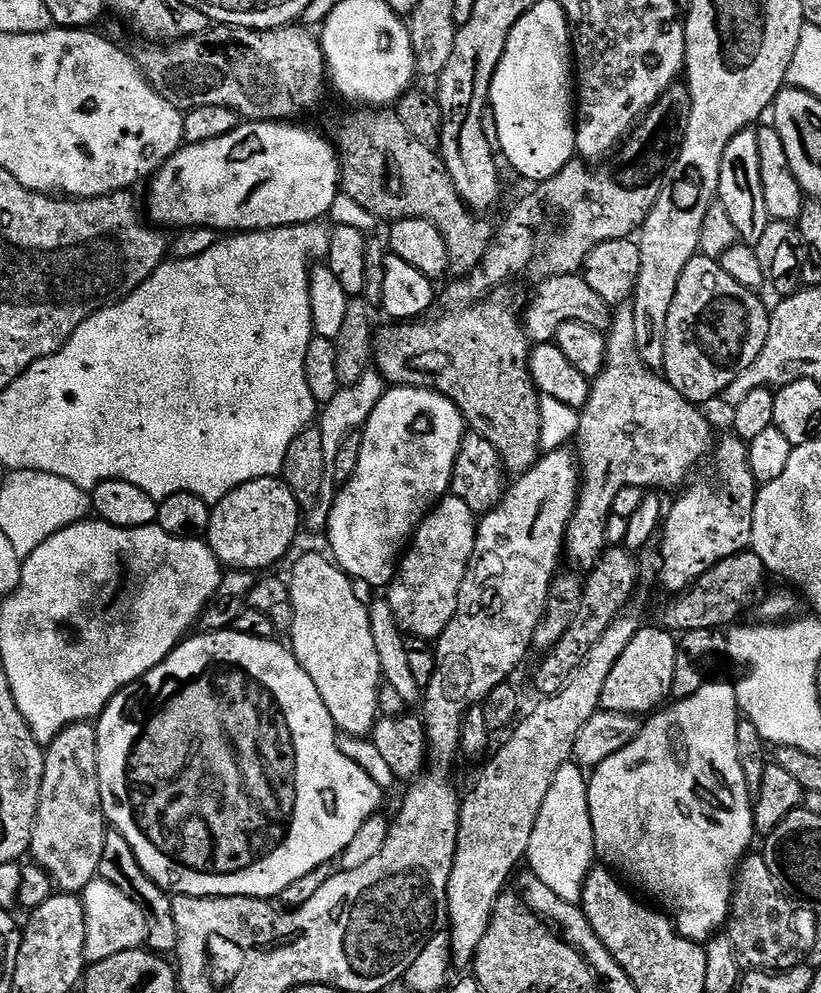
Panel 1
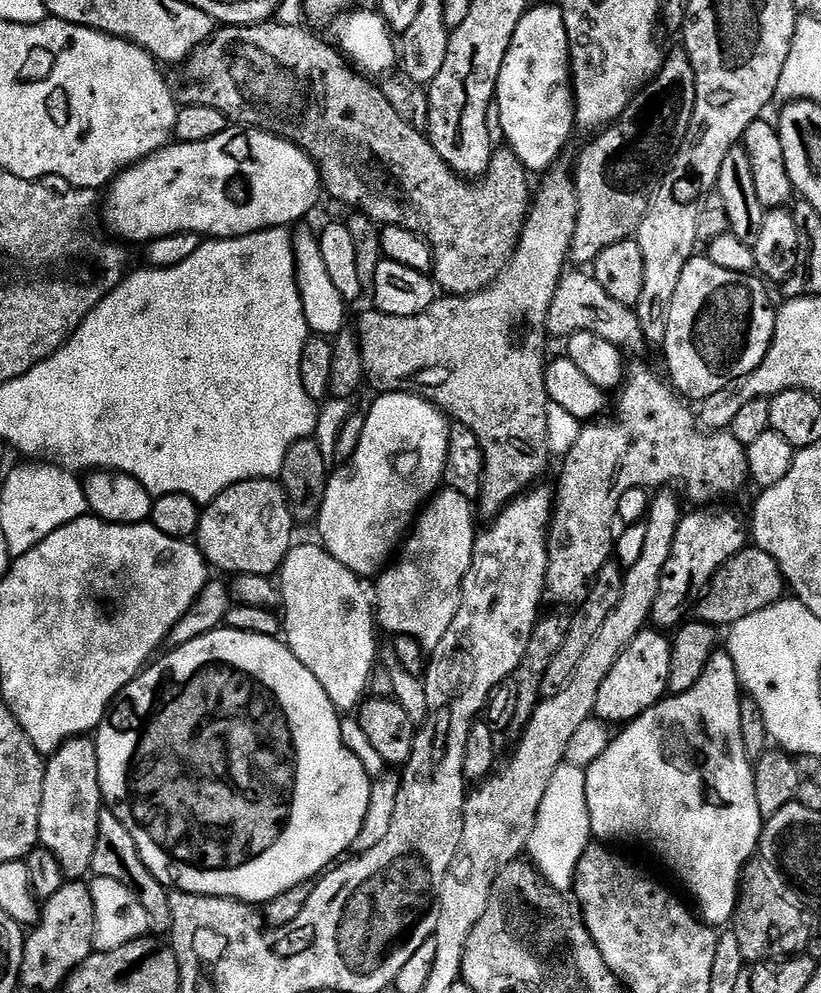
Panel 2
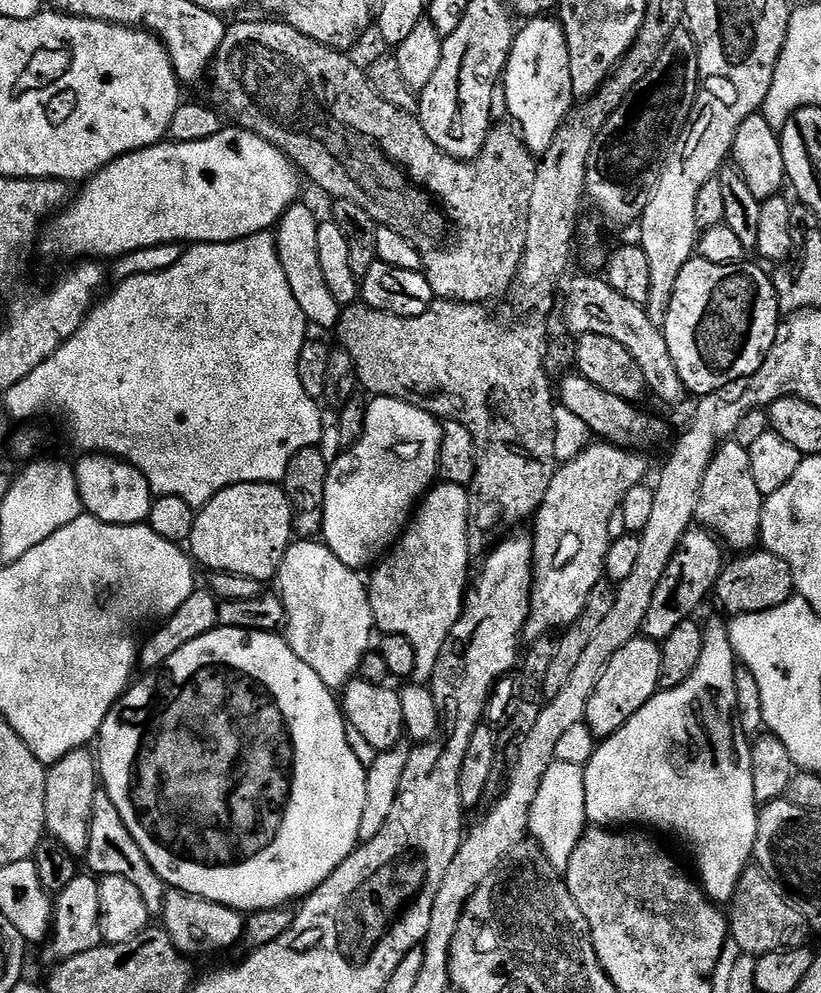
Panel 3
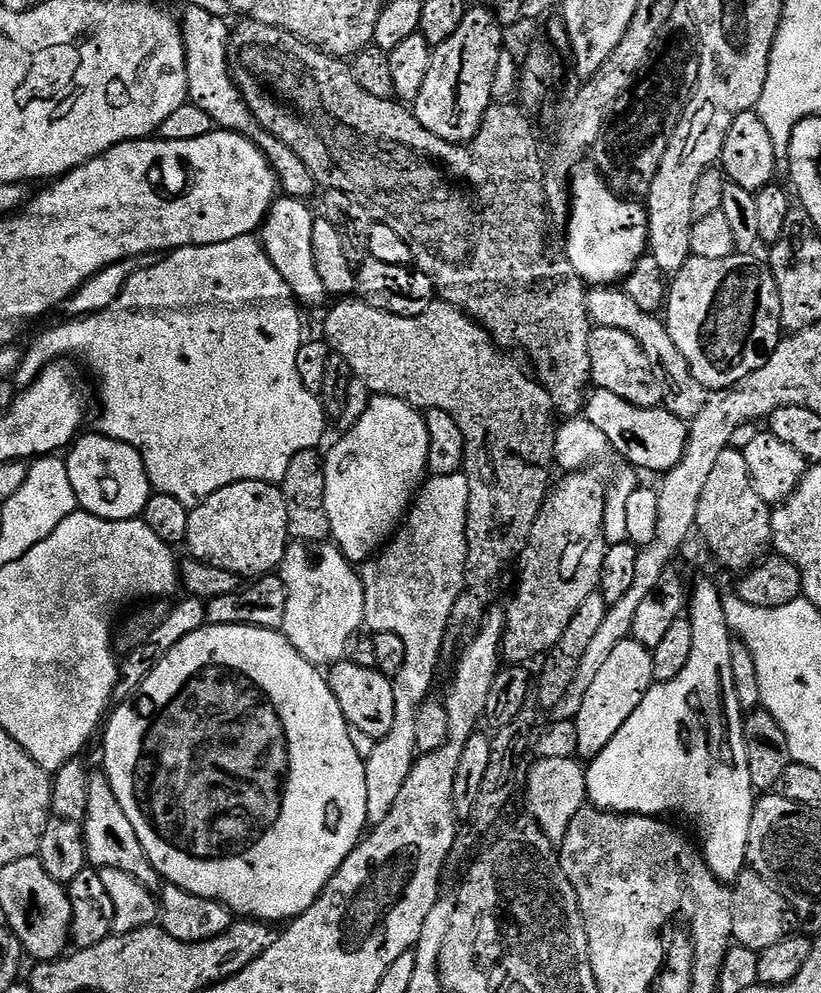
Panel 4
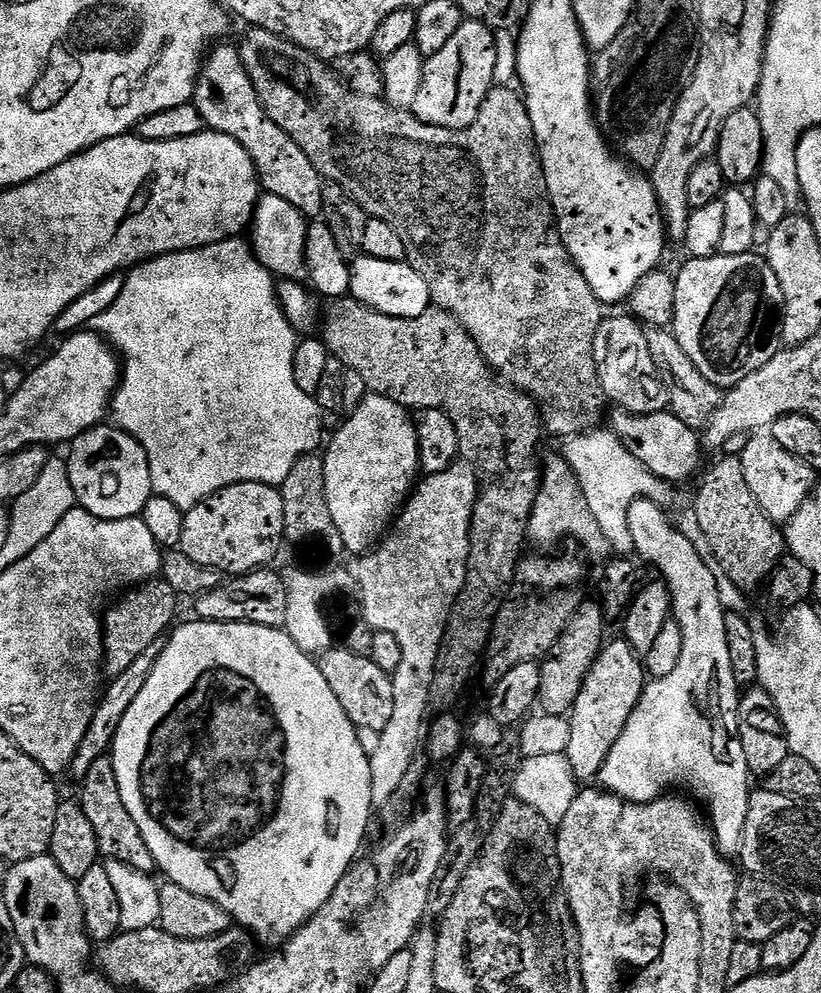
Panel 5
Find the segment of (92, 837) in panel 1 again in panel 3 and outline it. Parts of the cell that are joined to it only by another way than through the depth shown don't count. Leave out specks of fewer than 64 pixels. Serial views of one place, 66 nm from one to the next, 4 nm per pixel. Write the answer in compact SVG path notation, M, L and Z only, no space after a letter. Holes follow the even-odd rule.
M87 747L66 754L58 762L54 762L46 771L46 822L47 835L62 845L71 856L83 857L88 851L90 842L90 822L94 814L94 794L98 790L98 760L88 753Z

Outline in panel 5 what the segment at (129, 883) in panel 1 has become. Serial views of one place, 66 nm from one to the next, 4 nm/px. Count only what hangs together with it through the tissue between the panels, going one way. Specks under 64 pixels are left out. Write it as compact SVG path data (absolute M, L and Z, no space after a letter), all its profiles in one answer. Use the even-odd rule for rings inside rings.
M111 755L98 758L98 762L90 765L90 770L82 777L80 808L90 818L90 826L94 826L94 838L98 838L101 857L118 862L126 862L126 866L134 866L134 870L149 874L157 871L154 854L150 854L150 846L142 842L142 830L130 818L130 810L122 803L122 794L118 791L118 778L114 774L114 762Z

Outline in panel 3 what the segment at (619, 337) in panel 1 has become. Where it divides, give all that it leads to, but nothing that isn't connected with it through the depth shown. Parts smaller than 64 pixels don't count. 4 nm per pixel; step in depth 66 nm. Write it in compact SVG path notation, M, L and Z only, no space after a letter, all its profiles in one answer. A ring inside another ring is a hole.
M733 440L725 441L717 450L703 478L696 510L697 523L714 533L730 550L751 551L759 543L763 505L764 497L751 473L748 449ZM592 442L574 458L563 461L563 463L557 467L556 473L554 474L554 482L550 482L550 490L546 490L546 498L542 502L542 506L536 509L534 523L531 525L533 528L530 528L530 535L532 537L532 597L530 598L528 621L524 627L523 639L525 641L531 642L543 636L556 634L561 630L567 630L569 626L579 618L582 614L582 610L586 610L586 602L590 598L594 586L598 586L605 579L604 563L606 562L606 554L608 553L608 545L610 543L610 537L608 535L610 522L617 519L620 504L624 500L624 495L626 495L635 484L645 483L646 477L644 477L644 475L648 472L648 464L639 455L643 456L639 451L617 448L615 444Z

